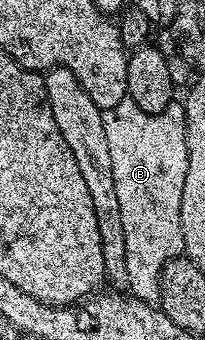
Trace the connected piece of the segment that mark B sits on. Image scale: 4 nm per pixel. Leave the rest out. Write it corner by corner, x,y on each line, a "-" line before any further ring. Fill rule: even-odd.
127,99
115,105
113,109
103,110
103,115
106,143
110,143
110,164
114,167
114,187
118,191
118,207
122,211
122,231
128,272
126,285
131,296
139,301
156,303
160,299
160,273
164,270
164,264
184,253
182,187
186,184
188,170
184,106
179,100
174,99
166,107
166,111
158,114
160,133
152,129
153,118

